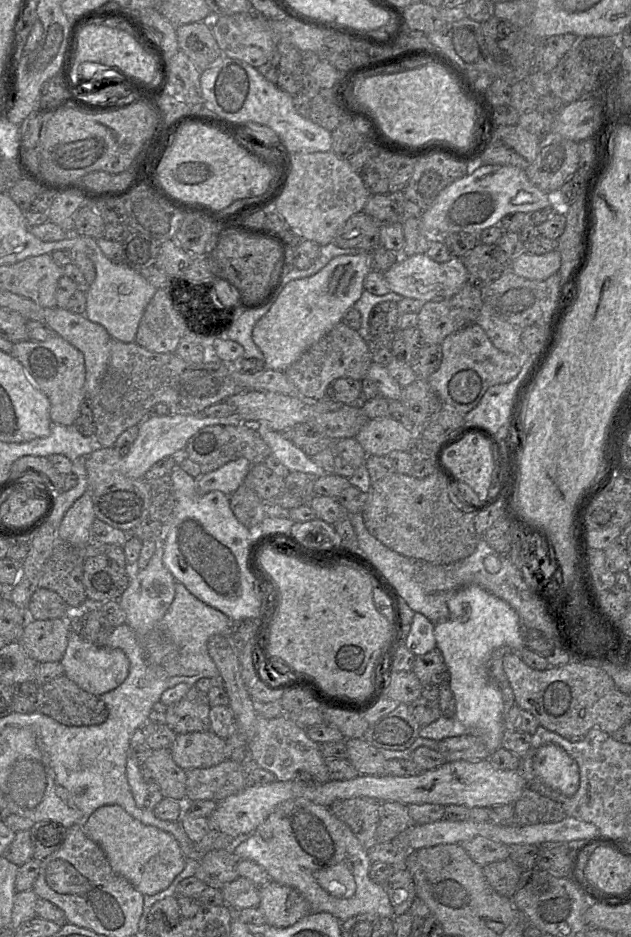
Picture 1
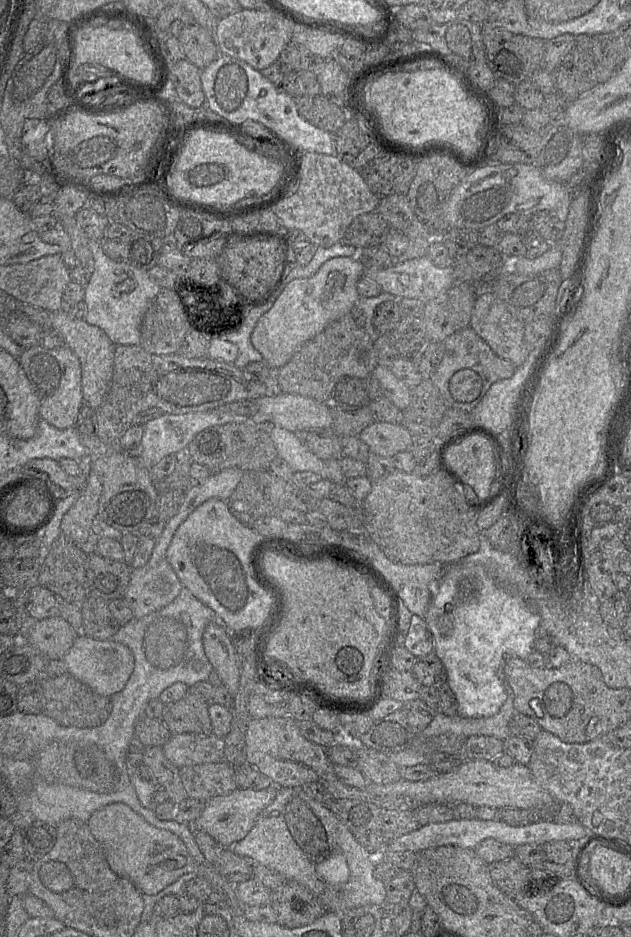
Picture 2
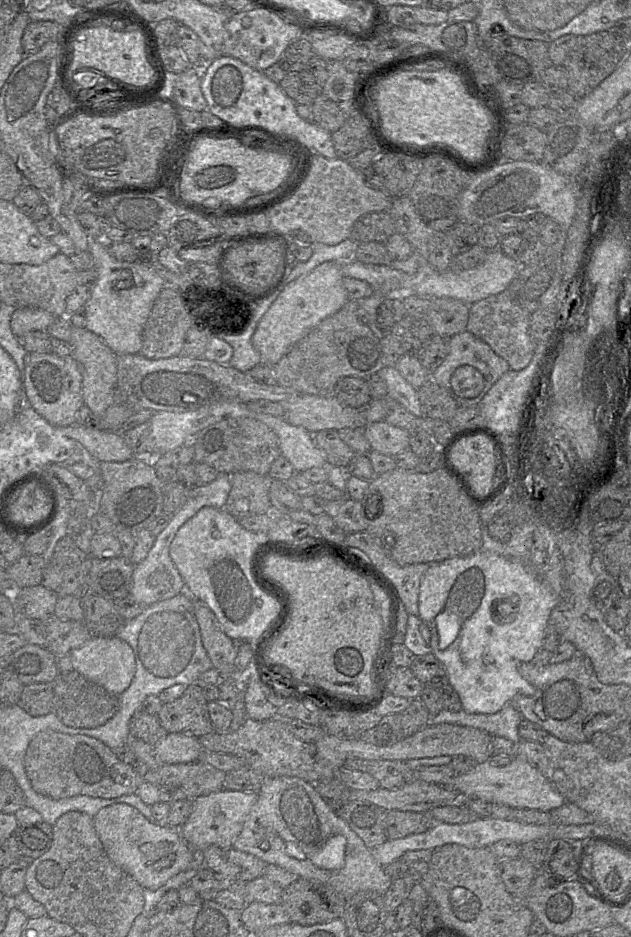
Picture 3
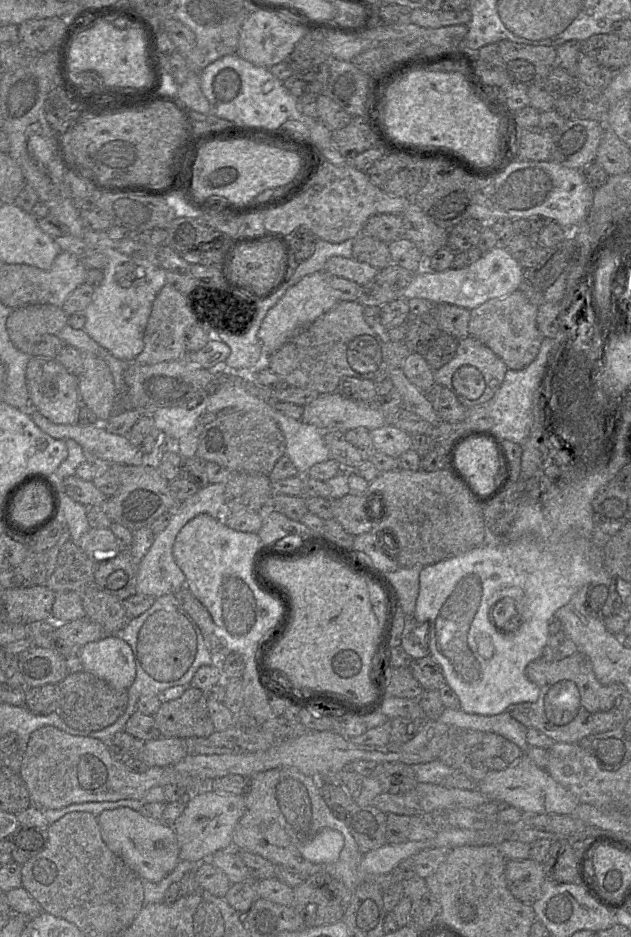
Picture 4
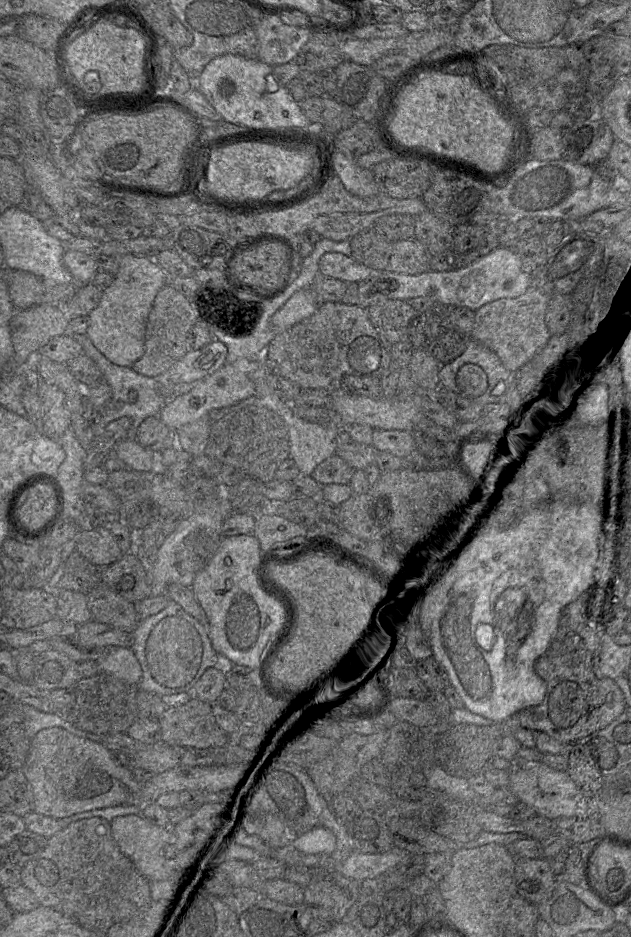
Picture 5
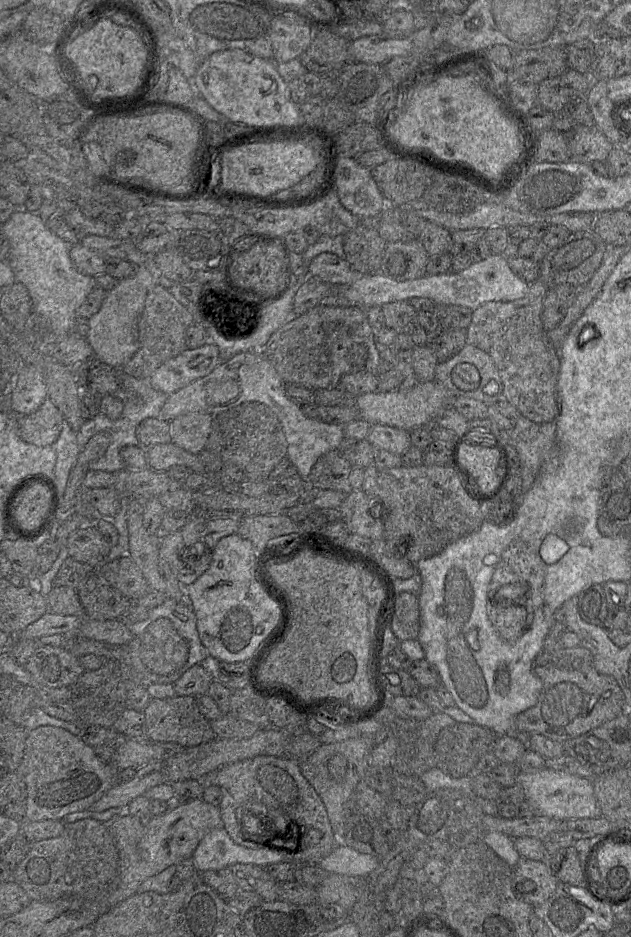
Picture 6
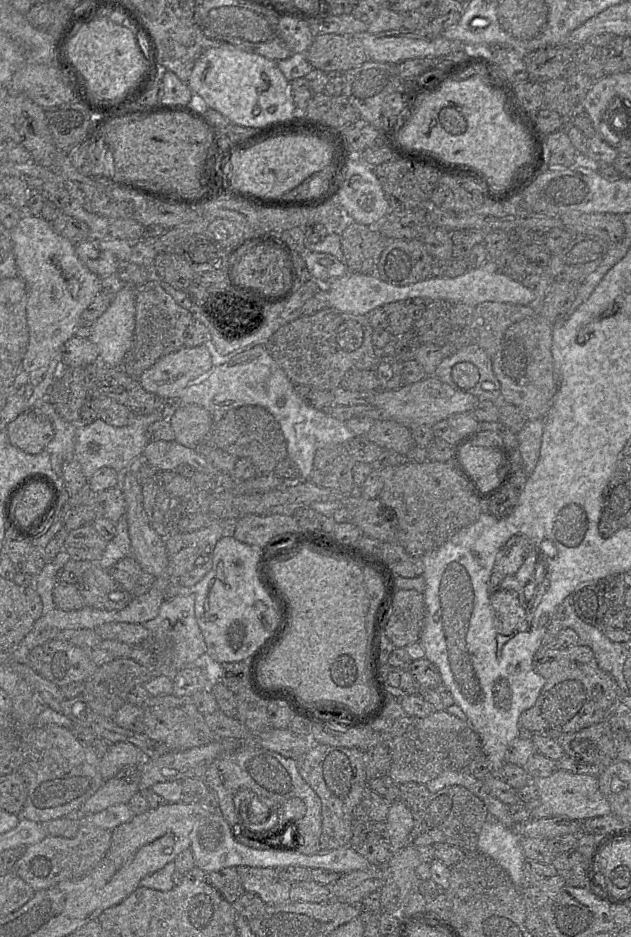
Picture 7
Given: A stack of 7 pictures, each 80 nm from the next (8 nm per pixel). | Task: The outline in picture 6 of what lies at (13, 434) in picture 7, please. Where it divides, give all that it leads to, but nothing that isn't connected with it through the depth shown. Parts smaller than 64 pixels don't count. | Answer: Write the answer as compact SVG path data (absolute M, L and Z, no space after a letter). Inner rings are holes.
M46 398L36 412L18 417L18 433L29 444L39 447L52 446L60 436L63 420L60 410Z

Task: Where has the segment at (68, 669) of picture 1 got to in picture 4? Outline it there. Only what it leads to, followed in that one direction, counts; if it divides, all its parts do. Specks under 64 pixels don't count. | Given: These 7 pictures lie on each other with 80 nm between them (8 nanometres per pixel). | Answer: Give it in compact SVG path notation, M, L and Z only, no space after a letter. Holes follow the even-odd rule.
M117 635L105 636L77 649L83 670L116 689L127 690L136 677L131 647Z

